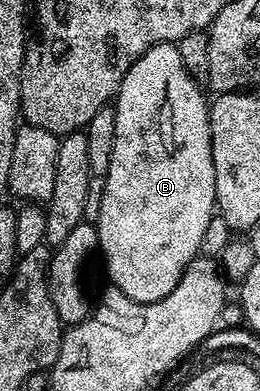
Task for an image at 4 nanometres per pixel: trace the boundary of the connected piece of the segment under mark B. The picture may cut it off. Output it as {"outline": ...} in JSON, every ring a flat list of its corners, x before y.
{"outline":[[164,41,155,47,151,47,134,63,127,71,127,75,121,81,121,86,115,98,115,139,111,147,111,163,107,167,105,176,105,190,101,206,97,209,95,224,97,227,98,252,103,257,105,269,110,279,108,281,133,302,157,302,165,298,178,285,179,279,185,273,186,267,193,258,200,254,203,234,207,231,207,223,215,216,217,200,215,199,215,163,211,155,211,127,209,126,210,102,200,93,198,82,183,67,183,59,179,55,176,44,172,41]]}

